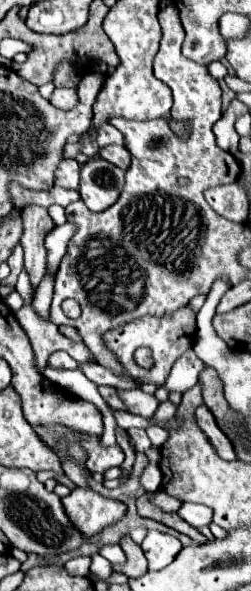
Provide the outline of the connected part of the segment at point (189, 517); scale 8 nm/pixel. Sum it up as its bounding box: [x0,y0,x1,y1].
[178,502,212,528]

